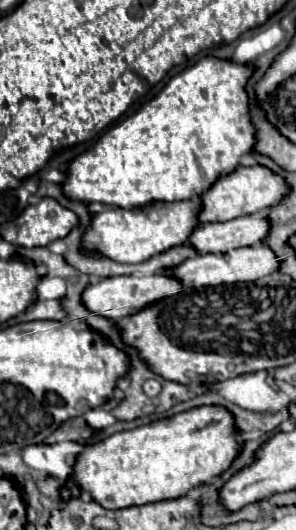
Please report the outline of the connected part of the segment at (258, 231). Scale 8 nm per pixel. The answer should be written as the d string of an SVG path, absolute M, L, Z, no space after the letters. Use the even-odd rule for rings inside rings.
M244 215L228 223L204 223L192 233L192 245L198 253L228 253L264 243L268 227L272 227L272 223L268 223L266 215Z

